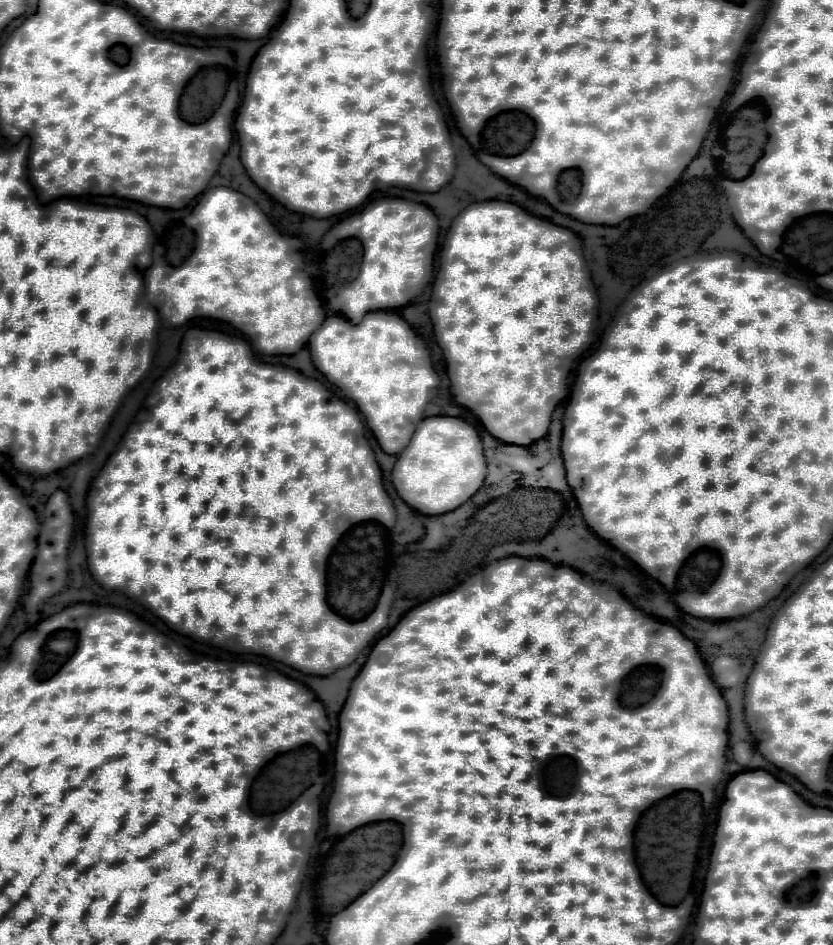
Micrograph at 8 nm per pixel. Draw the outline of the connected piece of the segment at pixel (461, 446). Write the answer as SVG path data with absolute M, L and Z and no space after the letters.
M425 418L409 446L399 454L391 472L391 482L401 500L423 516L439 516L465 504L485 480L485 454L475 426L461 418Z

